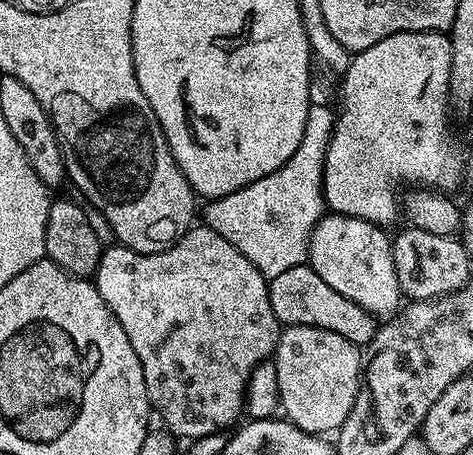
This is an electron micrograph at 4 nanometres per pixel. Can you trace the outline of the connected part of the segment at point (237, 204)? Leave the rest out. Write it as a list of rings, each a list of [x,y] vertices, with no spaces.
[[[309,103],[301,143],[282,168],[262,176],[222,198],[207,201],[201,209],[203,225],[238,248],[266,279],[306,264],[313,229],[323,218],[324,166],[332,139],[335,111],[329,105]]]

